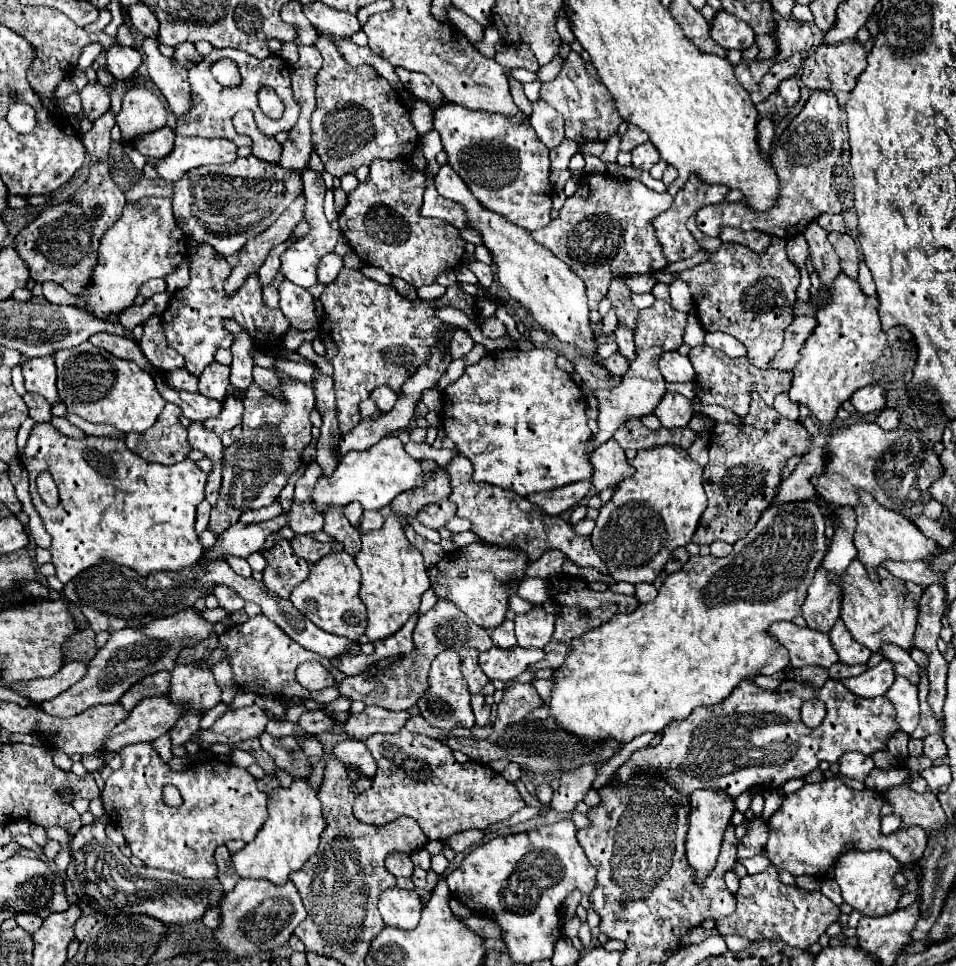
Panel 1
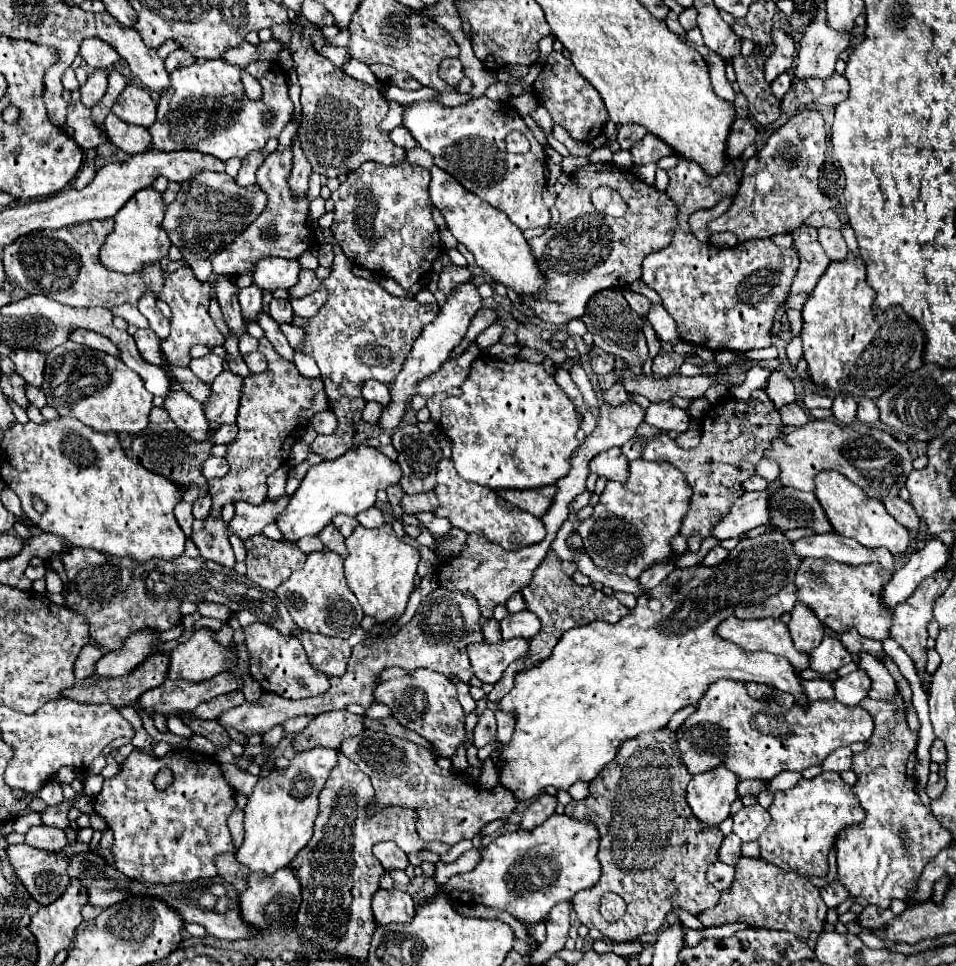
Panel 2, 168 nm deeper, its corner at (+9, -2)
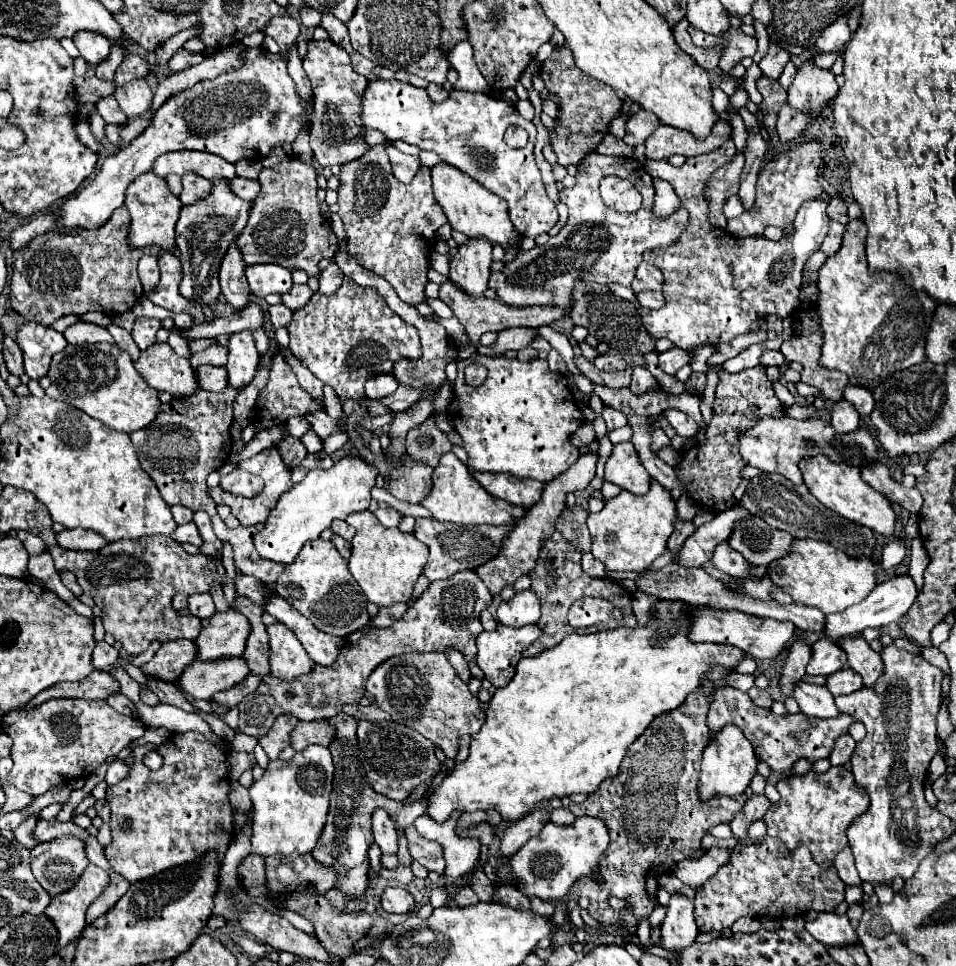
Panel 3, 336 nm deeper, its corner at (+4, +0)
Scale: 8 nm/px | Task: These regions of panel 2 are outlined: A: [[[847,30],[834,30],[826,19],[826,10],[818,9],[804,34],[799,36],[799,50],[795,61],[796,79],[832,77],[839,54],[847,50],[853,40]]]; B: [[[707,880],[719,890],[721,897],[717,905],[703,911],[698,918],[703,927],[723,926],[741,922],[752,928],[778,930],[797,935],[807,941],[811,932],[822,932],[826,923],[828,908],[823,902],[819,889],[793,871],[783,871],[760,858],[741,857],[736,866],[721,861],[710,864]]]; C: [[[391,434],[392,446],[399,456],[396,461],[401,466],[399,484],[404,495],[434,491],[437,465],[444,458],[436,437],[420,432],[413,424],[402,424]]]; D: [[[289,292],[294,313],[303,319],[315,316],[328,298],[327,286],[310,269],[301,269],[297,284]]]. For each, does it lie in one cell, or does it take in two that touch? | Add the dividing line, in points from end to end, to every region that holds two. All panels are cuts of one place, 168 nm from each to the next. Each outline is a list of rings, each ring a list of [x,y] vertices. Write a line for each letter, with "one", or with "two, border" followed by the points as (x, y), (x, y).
A: one
B: two, border (734, 867), (734, 877), (731, 884), (727, 889), (720, 892)
C: one
D: two, border (321, 282), (315, 291), (302, 298), (295, 297), (290, 301)

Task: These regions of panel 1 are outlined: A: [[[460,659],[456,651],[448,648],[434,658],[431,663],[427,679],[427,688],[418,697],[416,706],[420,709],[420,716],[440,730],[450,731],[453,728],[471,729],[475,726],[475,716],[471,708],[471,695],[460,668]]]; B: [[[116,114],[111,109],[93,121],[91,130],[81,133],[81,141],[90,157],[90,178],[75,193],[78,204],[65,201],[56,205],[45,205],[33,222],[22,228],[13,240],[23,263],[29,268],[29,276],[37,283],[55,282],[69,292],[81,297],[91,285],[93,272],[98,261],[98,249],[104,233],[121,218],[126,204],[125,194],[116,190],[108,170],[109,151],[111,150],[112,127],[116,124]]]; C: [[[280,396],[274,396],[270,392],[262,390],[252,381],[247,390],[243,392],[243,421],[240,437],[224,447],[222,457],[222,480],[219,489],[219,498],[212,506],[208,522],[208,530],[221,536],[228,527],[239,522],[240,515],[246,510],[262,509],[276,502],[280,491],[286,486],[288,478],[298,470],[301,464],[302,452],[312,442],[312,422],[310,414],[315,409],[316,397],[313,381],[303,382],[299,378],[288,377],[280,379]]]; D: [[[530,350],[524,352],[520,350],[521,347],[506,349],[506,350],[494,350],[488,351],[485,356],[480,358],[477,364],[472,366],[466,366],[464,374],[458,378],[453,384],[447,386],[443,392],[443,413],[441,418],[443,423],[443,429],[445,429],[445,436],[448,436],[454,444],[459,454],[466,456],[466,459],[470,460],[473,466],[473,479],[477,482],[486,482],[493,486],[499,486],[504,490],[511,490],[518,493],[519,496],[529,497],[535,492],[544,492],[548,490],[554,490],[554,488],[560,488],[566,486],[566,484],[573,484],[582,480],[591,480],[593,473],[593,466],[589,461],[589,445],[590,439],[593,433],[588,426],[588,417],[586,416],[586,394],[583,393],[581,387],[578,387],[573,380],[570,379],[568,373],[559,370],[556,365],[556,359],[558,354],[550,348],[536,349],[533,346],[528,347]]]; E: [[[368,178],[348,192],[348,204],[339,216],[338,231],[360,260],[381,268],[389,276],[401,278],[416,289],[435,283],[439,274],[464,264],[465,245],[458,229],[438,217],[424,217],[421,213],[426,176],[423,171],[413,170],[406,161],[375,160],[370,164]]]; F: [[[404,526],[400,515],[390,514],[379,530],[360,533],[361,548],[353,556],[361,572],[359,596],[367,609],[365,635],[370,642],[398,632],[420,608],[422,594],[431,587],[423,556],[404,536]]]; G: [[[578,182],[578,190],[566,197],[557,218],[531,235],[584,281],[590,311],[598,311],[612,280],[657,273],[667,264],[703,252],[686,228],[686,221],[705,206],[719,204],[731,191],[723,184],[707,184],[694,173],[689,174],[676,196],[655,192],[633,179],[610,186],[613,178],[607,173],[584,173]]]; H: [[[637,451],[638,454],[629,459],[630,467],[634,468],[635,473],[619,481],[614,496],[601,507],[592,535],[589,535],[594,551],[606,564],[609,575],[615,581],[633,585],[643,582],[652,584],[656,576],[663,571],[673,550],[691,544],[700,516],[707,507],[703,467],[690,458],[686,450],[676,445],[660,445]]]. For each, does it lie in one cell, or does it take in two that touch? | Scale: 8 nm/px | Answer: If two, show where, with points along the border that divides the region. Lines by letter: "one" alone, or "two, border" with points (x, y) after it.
A: one
B: one
C: one
D: one
E: one
F: one
G: two, border (673, 196), (669, 208), (652, 221), (655, 236), (661, 245), (662, 254), (667, 263)
H: one

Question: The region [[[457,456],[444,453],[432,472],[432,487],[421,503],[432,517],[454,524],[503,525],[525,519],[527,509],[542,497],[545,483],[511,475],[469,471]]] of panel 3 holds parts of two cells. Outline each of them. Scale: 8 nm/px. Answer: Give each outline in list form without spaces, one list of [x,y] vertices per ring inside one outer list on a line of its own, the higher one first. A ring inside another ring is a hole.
[[[452,451],[444,453],[436,468],[433,468],[432,487],[426,499],[421,503],[424,508],[430,510],[432,517],[440,521],[463,525],[503,525],[517,523],[517,521],[525,519],[527,508],[491,496],[472,477],[467,465],[464,465],[456,457]]]
[[[471,471],[472,477],[494,497],[510,504],[530,508],[542,497],[545,483],[533,479],[518,479],[511,475]]]

